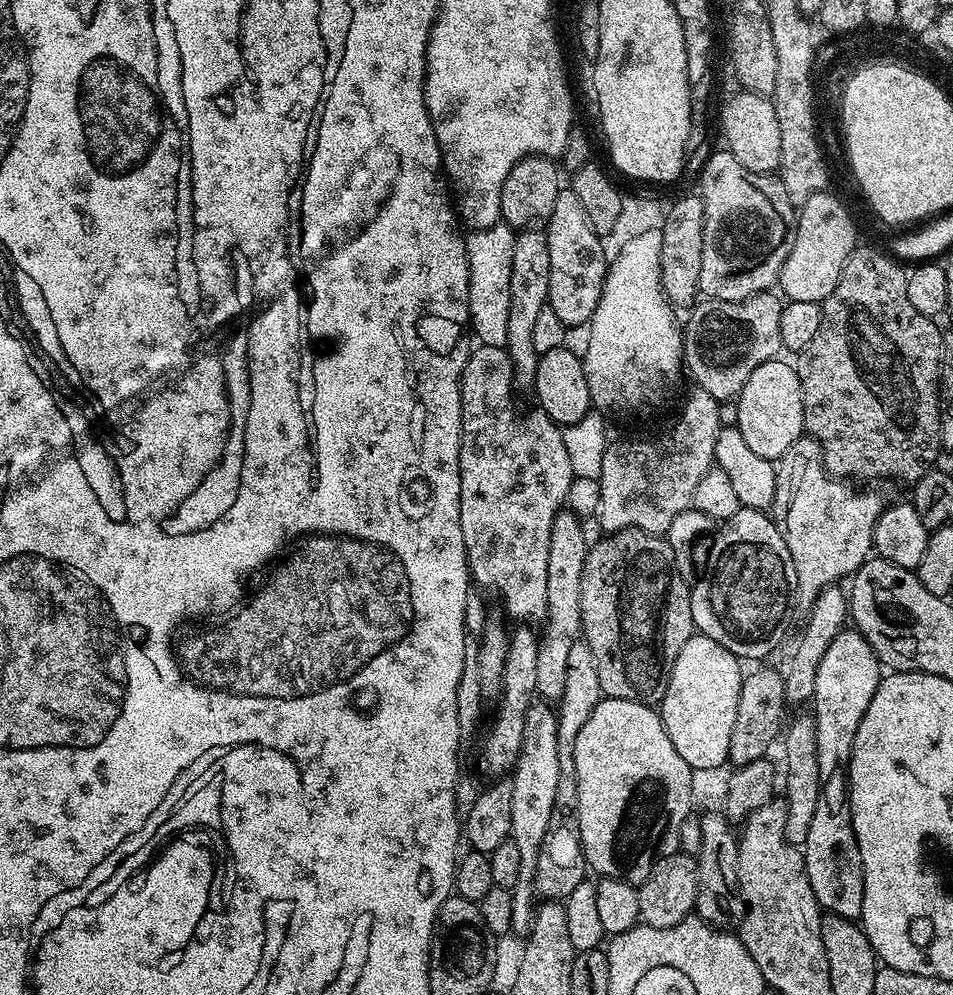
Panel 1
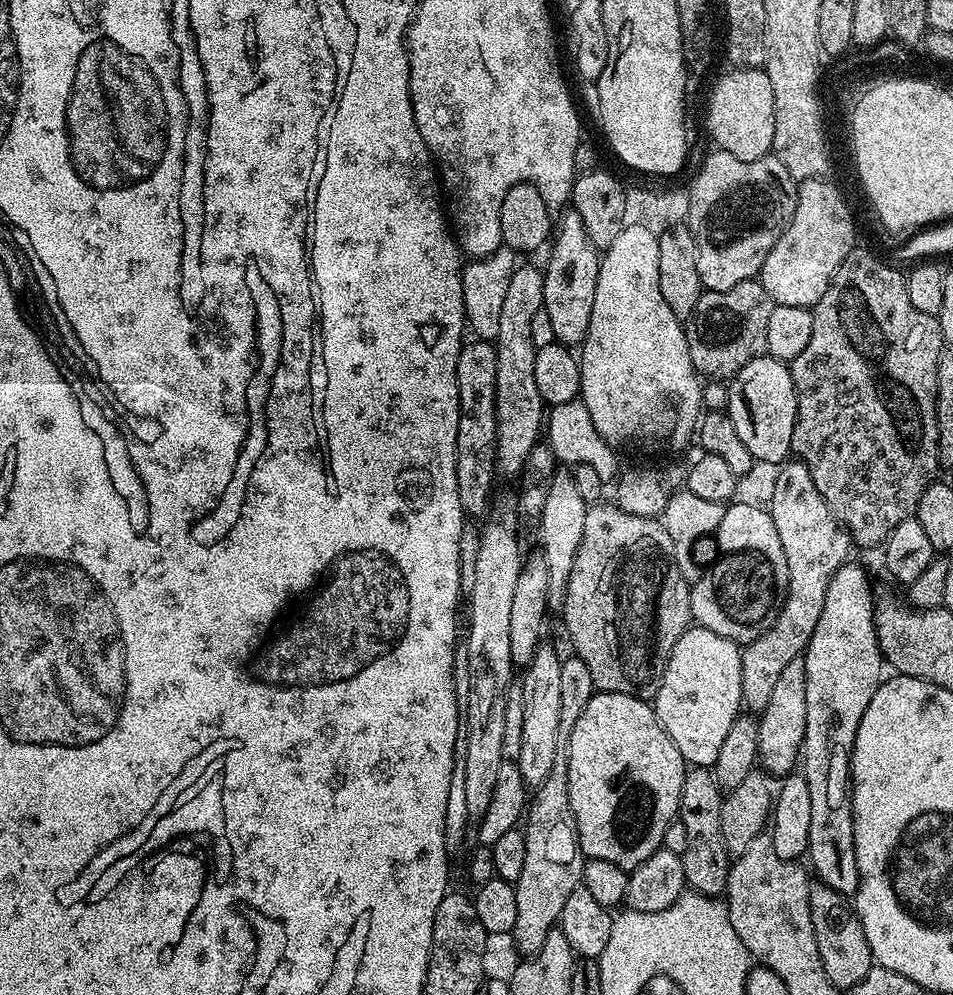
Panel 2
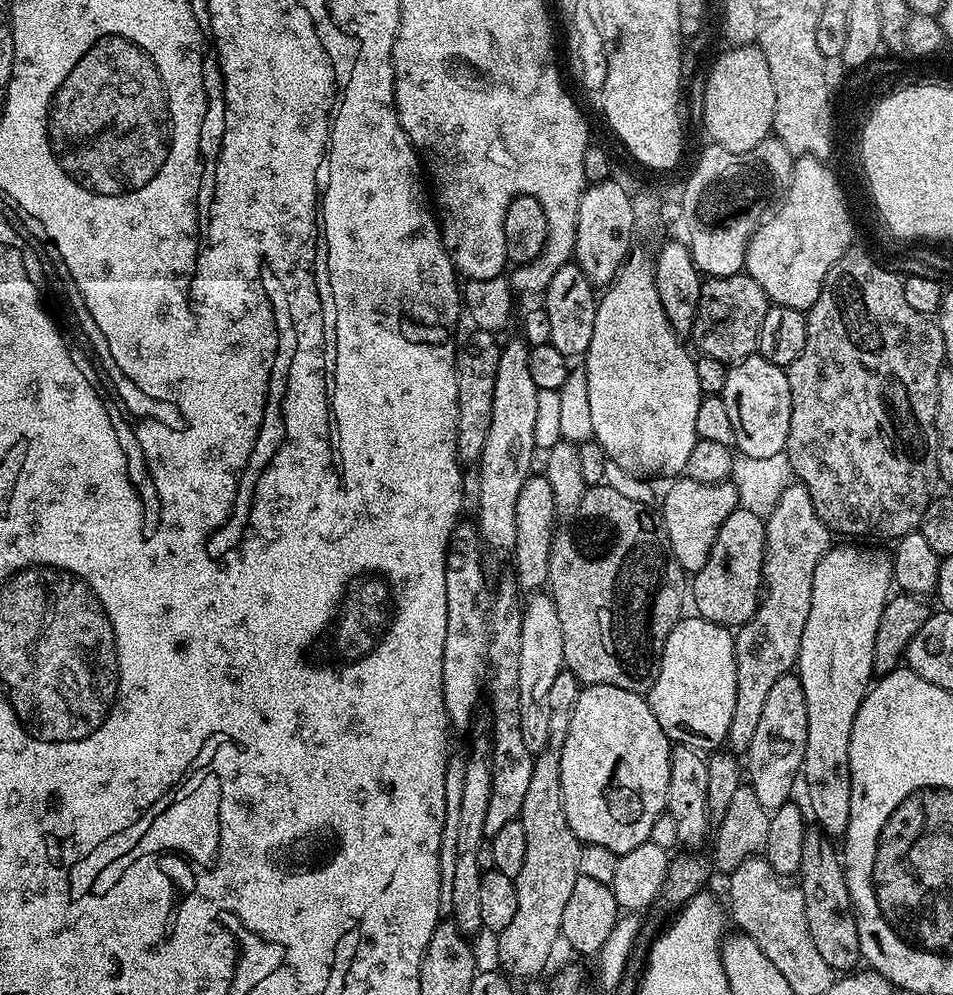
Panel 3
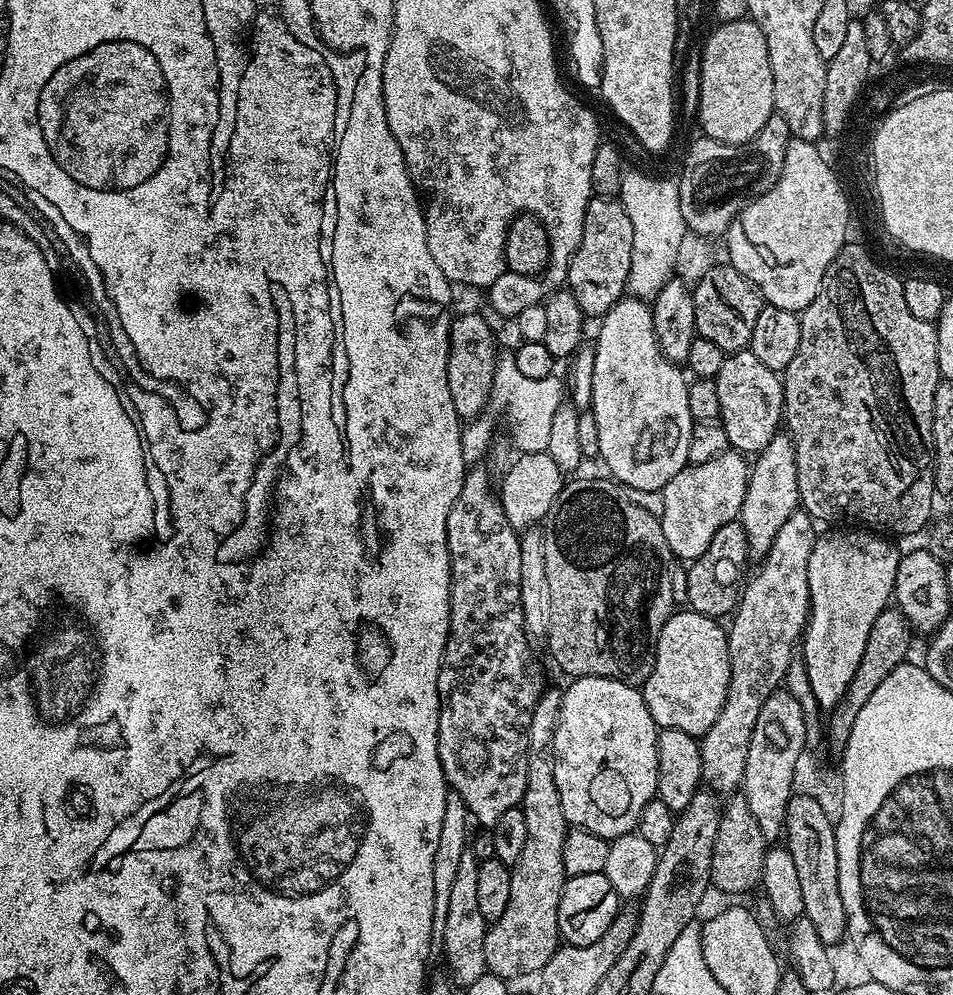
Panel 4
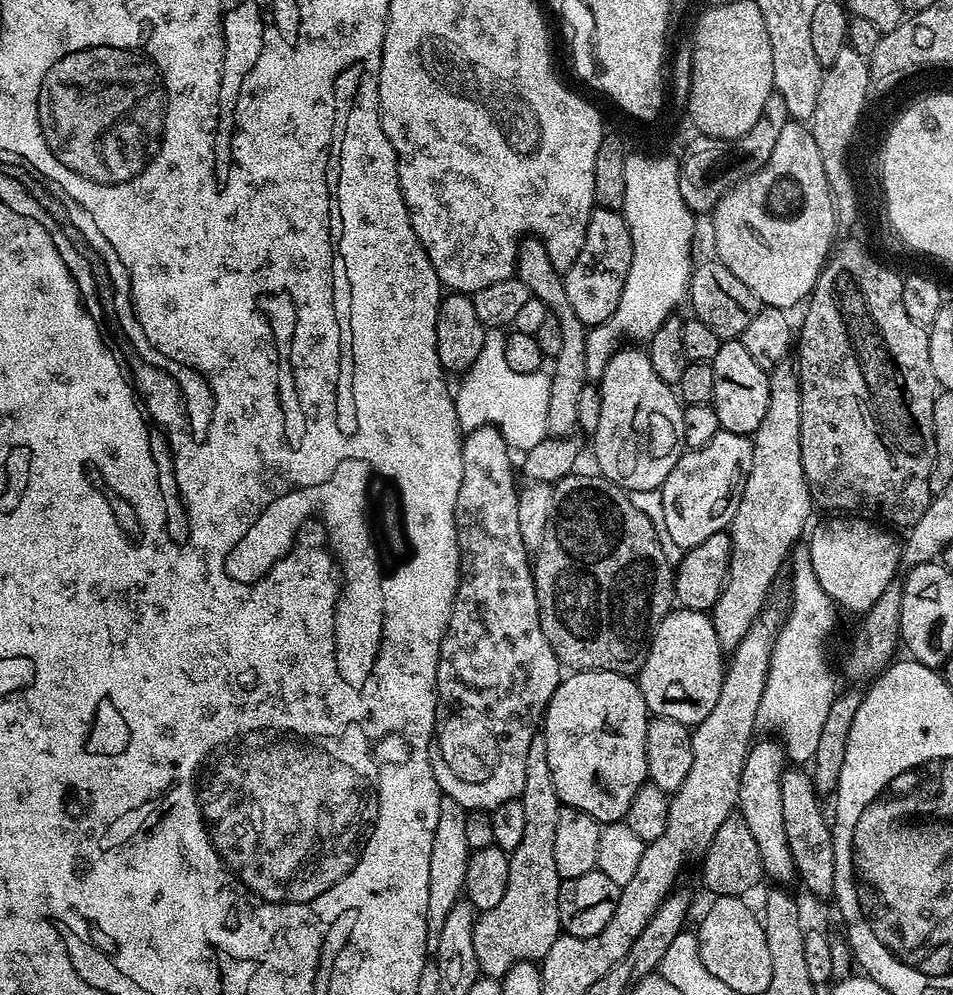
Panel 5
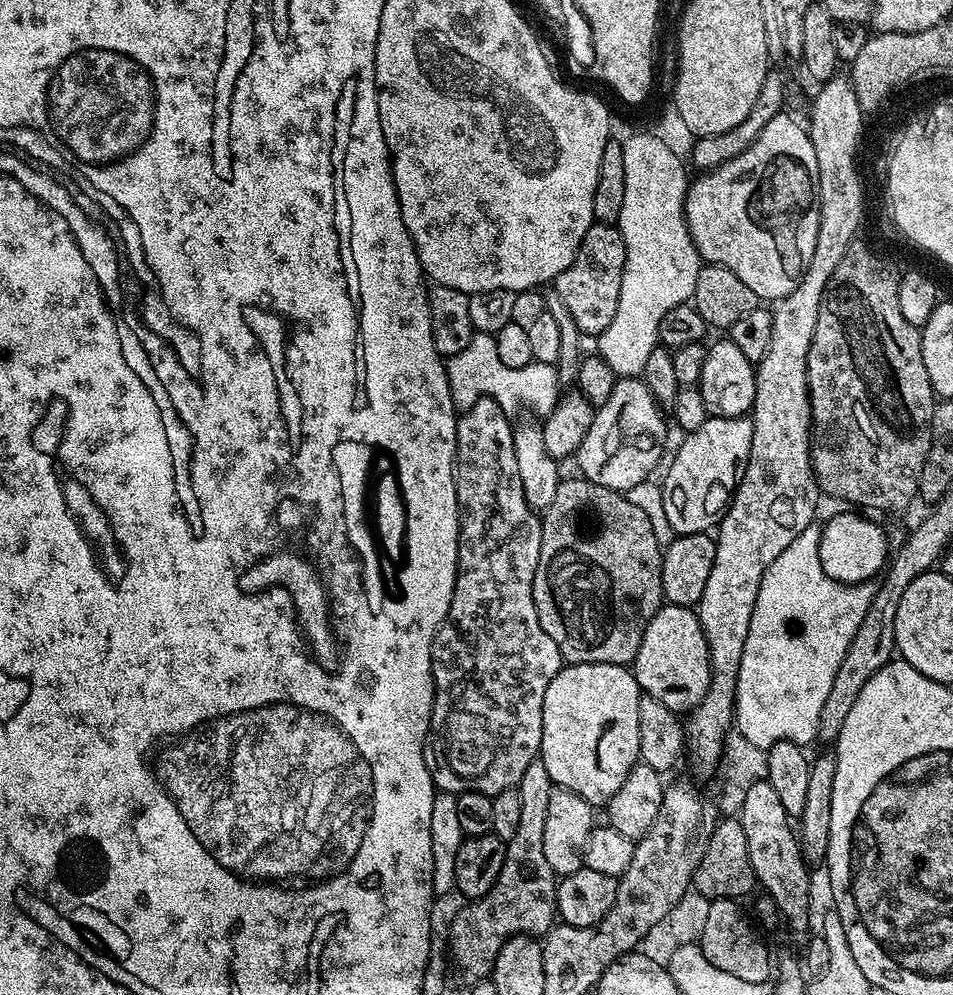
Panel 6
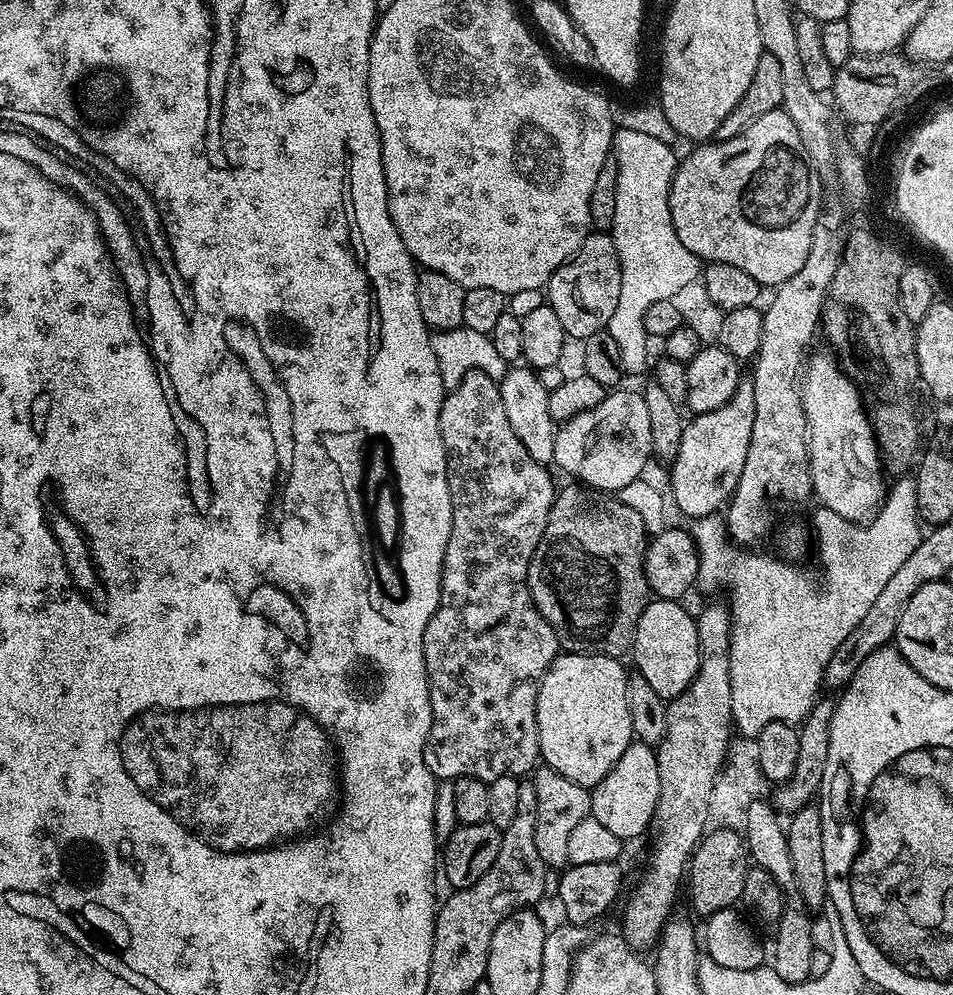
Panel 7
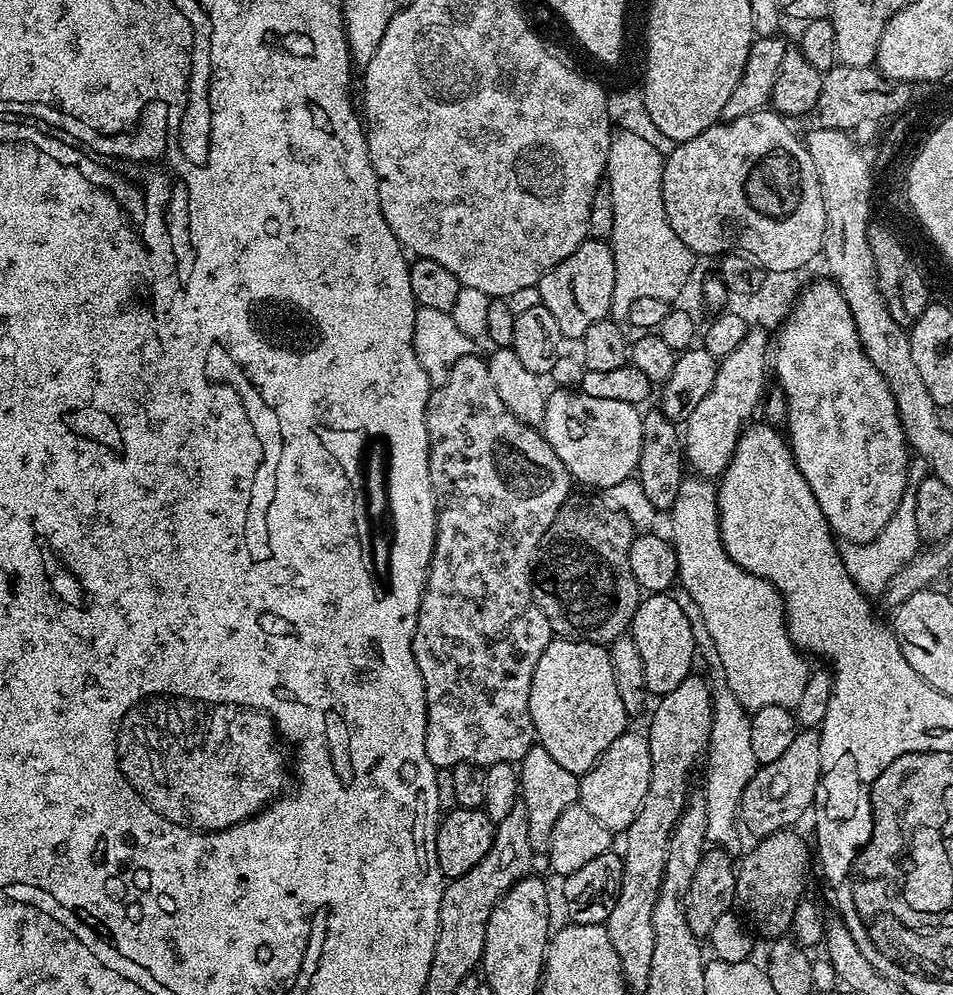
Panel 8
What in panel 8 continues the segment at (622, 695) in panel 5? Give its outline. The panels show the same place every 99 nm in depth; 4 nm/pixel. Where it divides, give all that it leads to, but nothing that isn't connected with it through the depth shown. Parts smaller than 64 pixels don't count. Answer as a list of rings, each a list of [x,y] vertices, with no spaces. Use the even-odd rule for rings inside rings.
[[[553,638],[530,682],[530,718],[534,722],[536,740],[539,747],[545,748],[565,770],[577,774],[588,772],[598,762],[610,742],[618,738],[629,727],[630,717],[622,706],[622,697],[618,694],[618,682],[614,682],[614,666],[610,666],[610,654],[603,644],[592,644],[589,640],[569,640]]]

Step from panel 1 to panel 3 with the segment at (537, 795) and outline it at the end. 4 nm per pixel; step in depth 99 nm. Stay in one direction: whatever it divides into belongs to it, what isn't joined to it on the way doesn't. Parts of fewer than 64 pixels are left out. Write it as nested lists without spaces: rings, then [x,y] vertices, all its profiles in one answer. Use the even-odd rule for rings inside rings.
[[[547,591],[533,592],[522,604],[518,642],[518,714],[522,742],[526,742],[526,750],[530,753],[542,751],[550,738],[550,689],[554,678],[562,671],[565,667],[558,610]]]

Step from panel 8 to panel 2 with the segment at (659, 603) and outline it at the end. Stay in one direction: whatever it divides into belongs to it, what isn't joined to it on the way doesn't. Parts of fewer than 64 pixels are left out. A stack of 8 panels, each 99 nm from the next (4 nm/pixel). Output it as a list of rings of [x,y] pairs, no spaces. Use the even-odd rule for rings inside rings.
[[[690,626],[674,642],[674,650],[668,659],[662,682],[658,686],[658,694],[654,701],[654,711],[658,722],[666,730],[666,734],[678,746],[682,758],[697,768],[708,768],[715,765],[718,750],[730,731],[730,726],[742,712],[742,658],[741,645],[730,638],[722,638],[722,634],[714,634],[714,630],[706,630],[699,626]]]

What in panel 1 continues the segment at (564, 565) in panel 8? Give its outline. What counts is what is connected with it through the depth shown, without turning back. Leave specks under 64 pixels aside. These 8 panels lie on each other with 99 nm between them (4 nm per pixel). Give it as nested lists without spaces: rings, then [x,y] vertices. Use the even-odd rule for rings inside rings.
[[[623,528],[620,532],[614,532],[603,537],[591,545],[588,549],[586,566],[582,570],[582,626],[580,627],[582,639],[594,650],[594,662],[598,662],[598,682],[601,693],[607,698],[622,698],[630,702],[647,704],[649,706],[659,705],[668,689],[668,679],[672,673],[674,662],[678,658],[678,650],[686,646],[686,642],[694,635],[692,622],[692,594],[689,581],[678,574],[674,562],[674,550],[670,550],[667,539],[655,532],[647,532],[641,528]]]

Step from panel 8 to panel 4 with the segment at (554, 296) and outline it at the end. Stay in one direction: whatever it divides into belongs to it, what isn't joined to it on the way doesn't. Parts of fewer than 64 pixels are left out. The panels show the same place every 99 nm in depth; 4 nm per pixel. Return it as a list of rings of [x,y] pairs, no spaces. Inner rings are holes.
[[[593,195],[586,206],[586,218],[582,222],[582,242],[578,242],[578,250],[568,267],[567,291],[574,294],[578,306],[585,317],[602,318],[619,300],[625,299],[630,274],[630,250],[634,250],[634,225],[630,222],[630,214],[622,206],[618,198]]]

